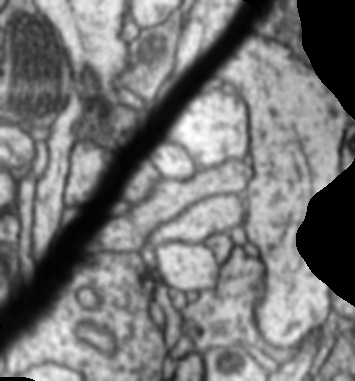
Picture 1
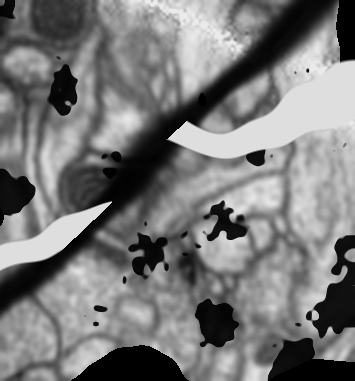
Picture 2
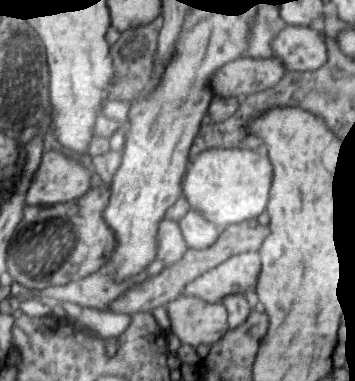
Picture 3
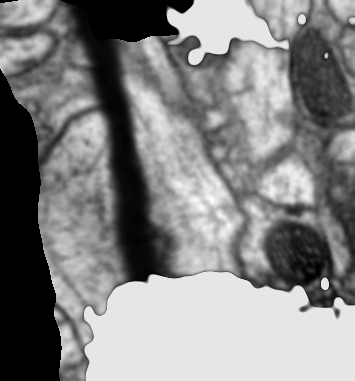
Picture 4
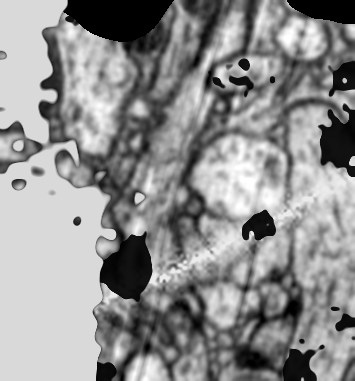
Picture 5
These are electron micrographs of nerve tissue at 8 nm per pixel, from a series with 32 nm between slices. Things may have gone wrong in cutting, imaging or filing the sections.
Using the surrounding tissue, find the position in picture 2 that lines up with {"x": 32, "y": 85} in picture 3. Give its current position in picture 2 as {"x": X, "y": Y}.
{"x": 74, "y": 0}

